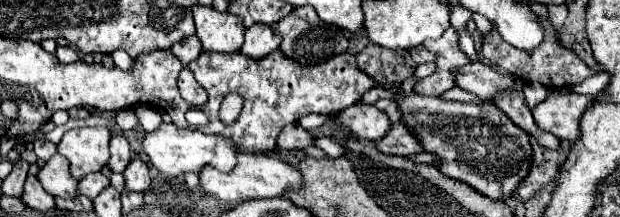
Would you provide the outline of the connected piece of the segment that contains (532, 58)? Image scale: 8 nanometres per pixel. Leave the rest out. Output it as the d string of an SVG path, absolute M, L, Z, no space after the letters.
M540 17L540 23L544 27L544 41L540 43L540 47L536 47L532 51L522 51L522 49L516 49L514 45L508 45L500 37L500 33L496 31L496 25L492 25L492 31L484 37L482 49L480 49L482 55L484 55L484 59L486 59L486 63L490 63L492 67L496 67L502 73L518 77L524 83L538 81L538 83L542 83L548 89L552 89L554 77L556 77L556 89L560 89L560 87L572 87L576 83L582 83L586 77L594 75L594 71L588 69L586 63L572 49L568 49L568 47L564 47L560 43L556 29L552 27L552 23L546 17Z

